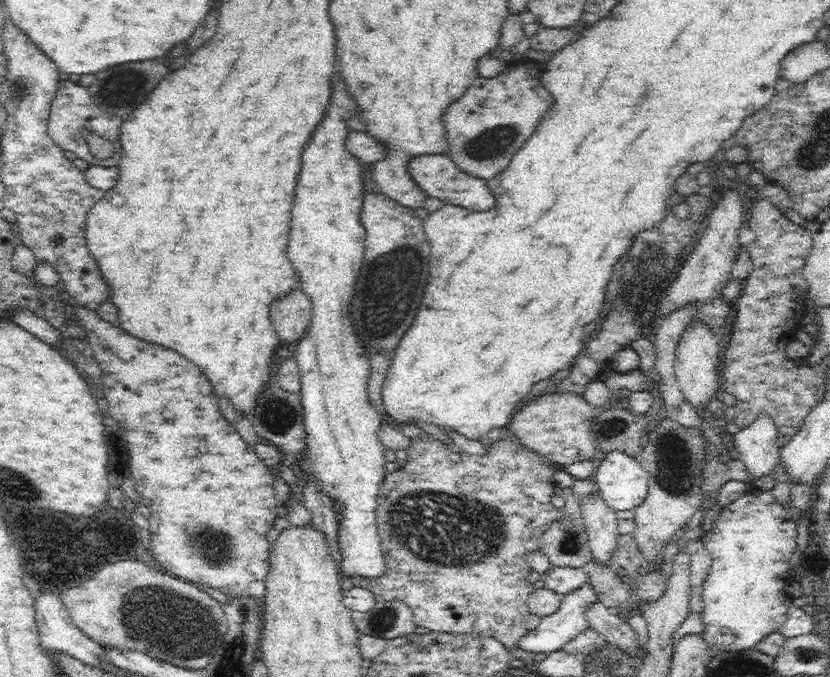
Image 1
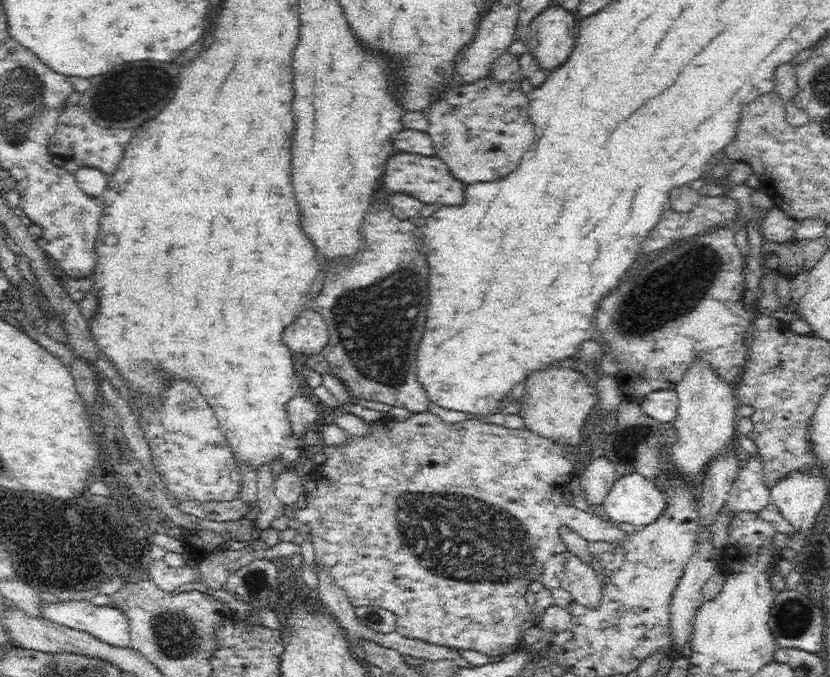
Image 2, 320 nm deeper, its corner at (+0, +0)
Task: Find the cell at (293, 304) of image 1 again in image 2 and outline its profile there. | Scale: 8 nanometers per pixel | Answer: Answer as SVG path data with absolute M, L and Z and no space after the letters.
M304 310L292 324L288 324L282 332L282 342L294 350L307 354L322 352L328 342L328 329L322 314L312 310Z

